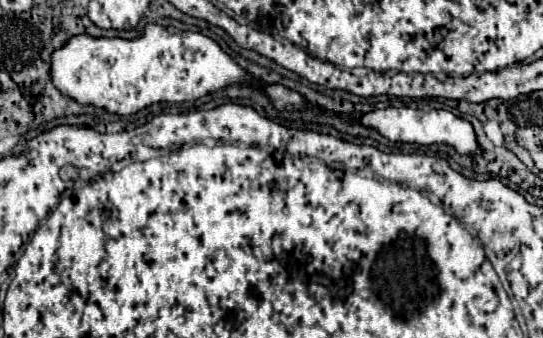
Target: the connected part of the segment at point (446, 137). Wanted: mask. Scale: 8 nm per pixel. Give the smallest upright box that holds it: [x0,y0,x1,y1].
[355,107,483,156]

